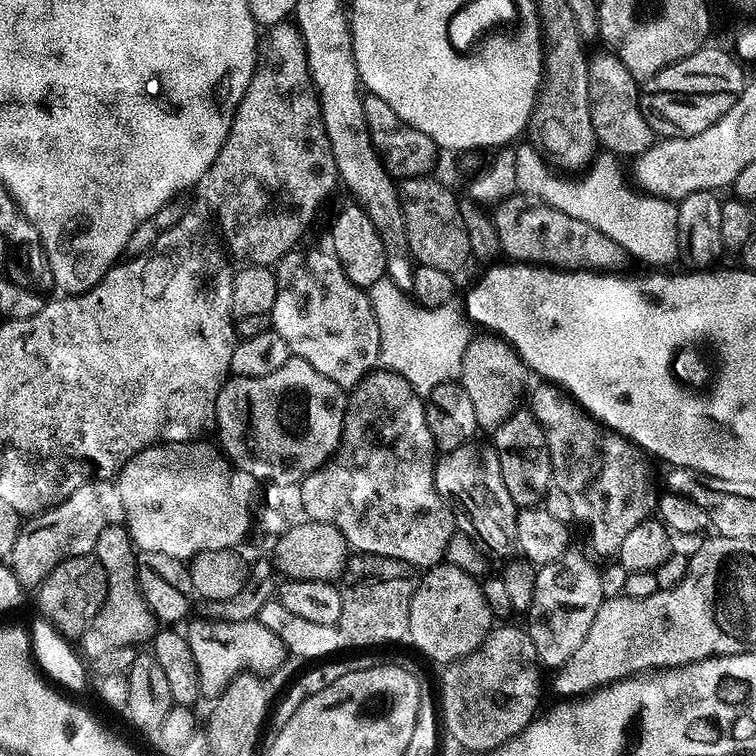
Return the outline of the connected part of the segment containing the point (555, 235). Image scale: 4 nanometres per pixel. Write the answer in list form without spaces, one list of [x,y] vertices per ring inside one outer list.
[[[507,196],[495,205],[490,217],[496,231],[495,243],[512,262],[565,270],[616,270],[626,260],[624,248],[618,242],[533,196]]]

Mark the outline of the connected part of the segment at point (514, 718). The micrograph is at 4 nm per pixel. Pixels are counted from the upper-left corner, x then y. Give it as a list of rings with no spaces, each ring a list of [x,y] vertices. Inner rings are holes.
[[[493,627],[487,638],[482,641],[478,647],[473,650],[469,656],[462,657],[461,660],[454,664],[447,665],[443,669],[444,677],[440,680],[440,708],[444,711],[444,728],[461,744],[464,748],[469,748],[472,752],[488,752],[495,753],[508,740],[514,739],[519,732],[524,731],[533,721],[537,719],[536,711],[540,708],[540,672],[542,673],[542,665],[536,659],[536,651],[534,650],[534,642],[530,638],[530,634],[523,627],[520,628],[500,628]]]

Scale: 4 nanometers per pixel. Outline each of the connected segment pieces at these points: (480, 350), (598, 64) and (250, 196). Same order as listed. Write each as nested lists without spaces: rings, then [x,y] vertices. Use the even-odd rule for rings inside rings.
[[[484,336],[484,339],[471,341],[463,356],[460,383],[473,403],[474,414],[479,429],[493,432],[498,426],[517,411],[518,399],[522,396],[522,382],[527,368],[512,348],[499,339]]]
[[[603,55],[594,56],[588,68],[590,122],[594,126],[596,143],[605,153],[617,158],[637,158],[654,143],[652,127],[646,122],[640,109],[641,85],[632,77],[630,70],[622,66],[618,57]]]
[[[285,22],[271,25],[265,32],[256,53],[256,73],[232,115],[230,134],[226,134],[226,142],[218,150],[218,158],[204,175],[202,189],[205,202],[216,211],[214,220],[227,251],[237,261],[244,260],[240,262],[275,266],[299,245],[296,243],[311,226],[320,203],[337,188],[338,177],[299,31]]]

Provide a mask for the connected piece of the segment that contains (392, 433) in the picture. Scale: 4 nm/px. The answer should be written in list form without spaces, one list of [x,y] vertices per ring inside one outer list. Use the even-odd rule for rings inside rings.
[[[389,370],[374,372],[363,383],[356,386],[348,401],[348,413],[344,416],[344,433],[340,439],[340,447],[334,459],[325,464],[319,472],[313,472],[311,476],[303,477],[300,488],[300,504],[304,507],[304,516],[309,520],[326,522],[338,530],[342,530],[342,538],[346,538],[349,549],[369,556],[385,556],[394,558],[412,565],[416,570],[435,568],[444,558],[444,551],[450,542],[452,533],[457,531],[458,525],[453,517],[451,507],[446,503],[440,491],[436,489],[436,462],[438,449],[434,438],[430,434],[428,414],[425,401],[408,385],[402,377]]]

